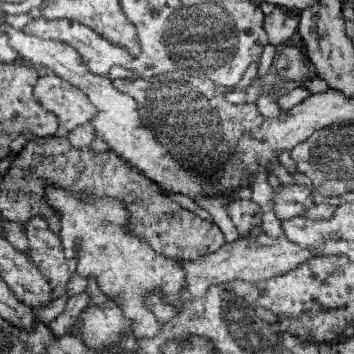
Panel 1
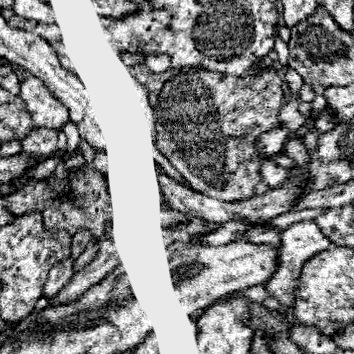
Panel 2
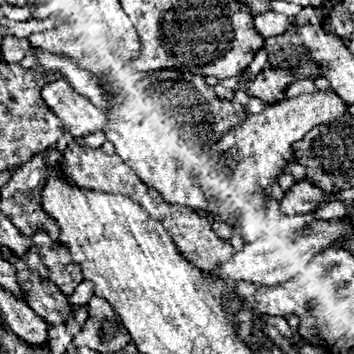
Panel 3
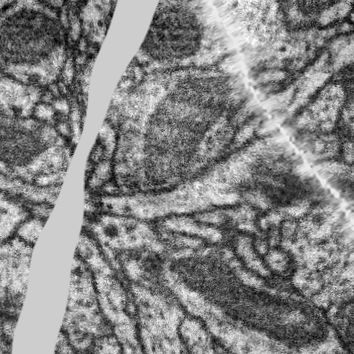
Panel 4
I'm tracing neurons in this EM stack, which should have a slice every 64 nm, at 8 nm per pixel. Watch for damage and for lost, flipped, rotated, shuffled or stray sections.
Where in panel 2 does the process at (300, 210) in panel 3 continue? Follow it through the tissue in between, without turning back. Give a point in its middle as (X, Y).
(180, 196)

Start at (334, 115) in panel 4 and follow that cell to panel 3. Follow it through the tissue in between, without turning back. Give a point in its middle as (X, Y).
(80, 119)

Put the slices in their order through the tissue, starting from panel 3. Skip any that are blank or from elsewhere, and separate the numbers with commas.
3, 1, 2, 4

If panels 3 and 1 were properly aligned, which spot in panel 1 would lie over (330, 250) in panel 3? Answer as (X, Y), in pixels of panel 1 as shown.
(336, 255)

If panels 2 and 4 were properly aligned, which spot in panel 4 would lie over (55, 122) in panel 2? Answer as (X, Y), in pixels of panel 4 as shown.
(305, 131)

